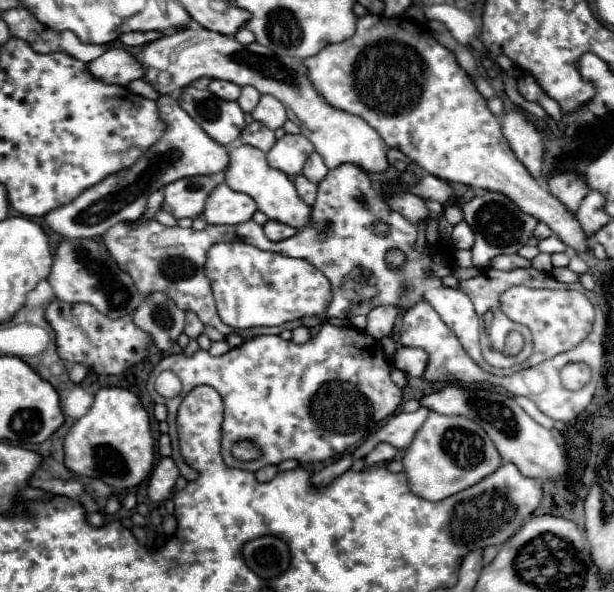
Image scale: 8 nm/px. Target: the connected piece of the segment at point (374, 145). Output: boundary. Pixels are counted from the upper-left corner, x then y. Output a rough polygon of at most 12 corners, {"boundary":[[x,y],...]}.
{"boundary":[[194,20],[147,44],[145,80],[171,94],[207,76],[285,104],[327,168],[389,168],[363,118],[329,106],[299,58]]}

